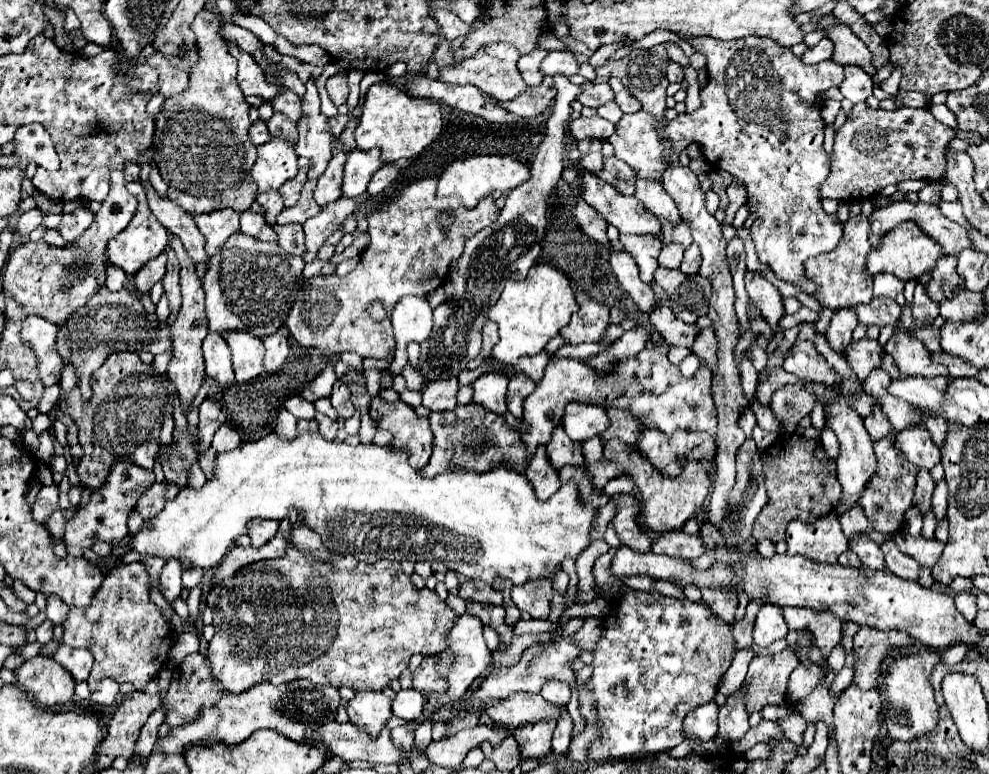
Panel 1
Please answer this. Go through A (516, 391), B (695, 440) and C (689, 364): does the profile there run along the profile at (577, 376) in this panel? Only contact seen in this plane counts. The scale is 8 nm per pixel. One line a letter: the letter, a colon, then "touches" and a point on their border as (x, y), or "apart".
A: touches (526, 399)
B: touches (680, 431)
C: touches (687, 376)

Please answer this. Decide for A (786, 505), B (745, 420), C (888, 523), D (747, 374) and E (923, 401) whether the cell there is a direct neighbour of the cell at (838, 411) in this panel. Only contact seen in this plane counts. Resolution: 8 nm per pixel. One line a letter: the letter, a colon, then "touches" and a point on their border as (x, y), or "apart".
A: touches (838, 480)
B: apart
C: touches (872, 474)
D: apart
E: apart

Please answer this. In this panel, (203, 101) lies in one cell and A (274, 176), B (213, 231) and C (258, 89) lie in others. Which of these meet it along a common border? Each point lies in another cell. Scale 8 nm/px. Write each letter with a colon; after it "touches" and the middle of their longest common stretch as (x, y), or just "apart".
A: touches (251, 169)
B: touches (217, 209)
C: touches (237, 79)

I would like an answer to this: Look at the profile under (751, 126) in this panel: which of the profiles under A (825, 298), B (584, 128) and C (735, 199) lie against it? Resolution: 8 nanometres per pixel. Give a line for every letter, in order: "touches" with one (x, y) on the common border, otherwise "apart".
A: touches (816, 256)
B: touches (614, 132)
C: touches (743, 186)

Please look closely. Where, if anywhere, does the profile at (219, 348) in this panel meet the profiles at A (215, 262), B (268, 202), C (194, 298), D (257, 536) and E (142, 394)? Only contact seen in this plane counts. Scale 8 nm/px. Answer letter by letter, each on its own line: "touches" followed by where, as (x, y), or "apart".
A: touches (216, 332)
B: apart
C: touches (202, 354)
D: apart
E: apart

